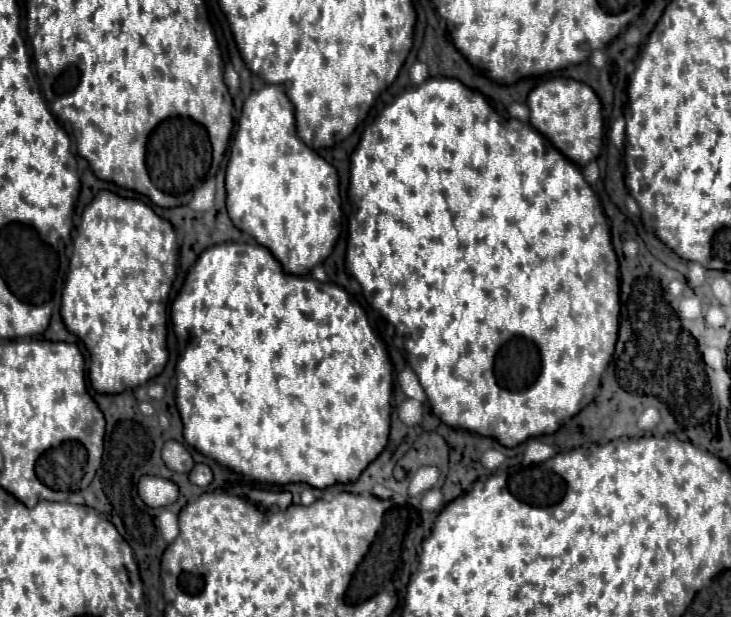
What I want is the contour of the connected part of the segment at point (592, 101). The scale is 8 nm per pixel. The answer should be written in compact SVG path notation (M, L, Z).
M562 77L542 81L530 91L528 109L530 125L546 135L576 165L584 167L586 163L596 159L602 147L602 105L598 95L586 83Z

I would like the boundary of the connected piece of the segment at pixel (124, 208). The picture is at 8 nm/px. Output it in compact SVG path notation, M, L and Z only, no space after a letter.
M100 191L84 209L70 275L62 293L62 319L68 331L78 335L90 351L90 381L98 393L122 393L144 385L162 373L168 361L166 349L166 307L168 293L176 277L178 243L170 221L160 219L152 207L138 199L124 199L112 191Z

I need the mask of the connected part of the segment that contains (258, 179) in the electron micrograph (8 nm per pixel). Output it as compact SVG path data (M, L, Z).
M264 85L252 91L244 101L242 117L238 121L238 133L232 143L232 153L226 169L226 207L228 215L240 231L248 231L260 245L268 247L272 255L282 263L286 273L308 275L312 267L322 263L334 249L340 235L340 189L336 169L310 149L296 135L294 105L286 97L282 85Z

